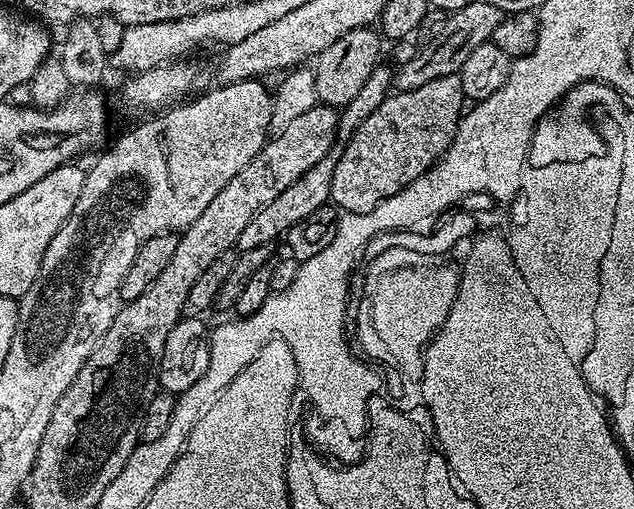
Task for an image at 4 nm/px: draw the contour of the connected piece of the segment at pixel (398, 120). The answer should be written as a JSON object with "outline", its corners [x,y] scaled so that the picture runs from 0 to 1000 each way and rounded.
{"outline":[[[726,145],[692,151],[686,159],[674,159],[674,167],[661,167],[661,175],[615,183],[604,198],[604,206],[598,206],[598,214],[591,214],[591,222],[585,222],[585,230],[579,230],[579,238],[573,238],[573,246],[566,246],[566,253],[560,253],[557,265],[544,279],[541,308],[535,308],[535,324],[528,324],[528,340],[522,348],[521,393],[524,393],[539,417],[585,418],[585,411],[591,411],[591,403],[598,403],[598,395],[610,395],[610,387],[623,387],[623,379],[629,379],[629,371],[642,371],[642,363],[648,363],[648,356],[655,356],[662,344],[680,334],[683,322],[702,303],[702,297],[711,285],[711,277],[721,259],[721,244],[727,238],[726,208],[732,189],[733,185],[727,173]]]}

